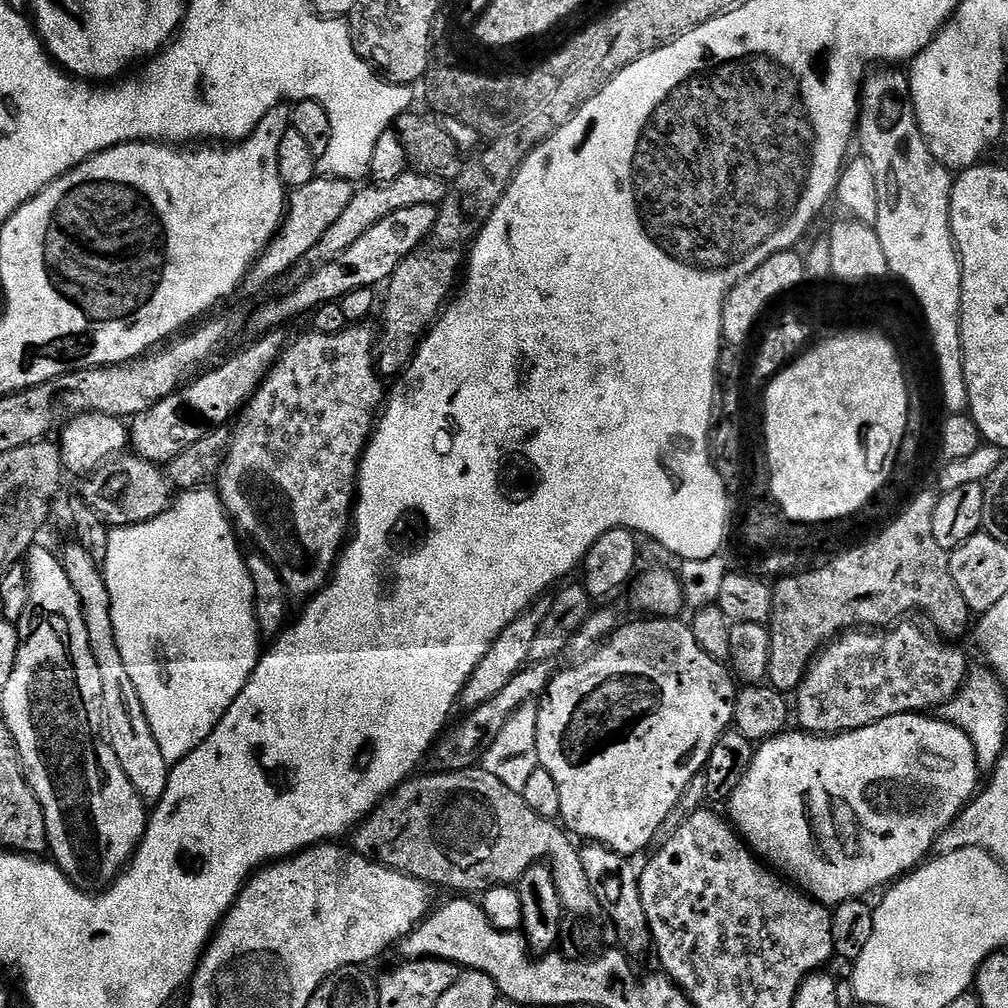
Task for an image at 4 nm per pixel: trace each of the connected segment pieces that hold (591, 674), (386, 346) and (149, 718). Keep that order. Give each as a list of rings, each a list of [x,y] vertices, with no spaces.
[[[680,618],[640,619],[644,620],[636,620],[633,624],[621,623],[592,655],[585,656],[583,660],[557,672],[539,701],[537,710],[537,758],[539,767],[550,770],[555,784],[558,785],[558,795],[562,798],[560,820],[563,827],[573,837],[581,836],[581,841],[605,844],[610,850],[629,858],[636,858],[643,848],[653,847],[652,839],[671,818],[672,811],[675,813],[679,809],[684,791],[703,773],[704,765],[710,758],[710,750],[714,750],[714,742],[733,727],[732,715],[738,691],[737,681],[731,671],[721,661],[710,658],[710,654],[706,654],[702,646],[698,646],[691,623],[684,621],[683,624],[683,619]]]
[[[424,246],[410,253],[394,270],[391,280],[387,281],[388,293],[382,296],[384,329],[378,332],[378,339],[374,344],[374,360],[381,377],[399,377],[404,367],[412,361],[417,346],[428,329],[436,323],[457,287],[458,277],[462,272],[461,253],[439,246],[428,247]]]
[[[211,487],[184,490],[173,499],[171,505],[158,518],[150,518],[141,524],[131,524],[125,528],[112,528],[108,533],[108,545],[104,547],[102,557],[102,571],[106,590],[110,596],[110,622],[114,638],[118,644],[118,654],[126,666],[126,674],[134,684],[134,690],[144,707],[146,722],[154,734],[154,742],[158,742],[158,750],[162,750],[162,758],[168,760],[169,765],[177,764],[186,754],[190,754],[218,726],[218,722],[230,710],[234,698],[242,694],[250,674],[254,670],[257,660],[262,655],[262,638],[256,631],[256,615],[254,614],[252,579],[248,573],[245,553],[240,553],[240,546],[234,525],[224,512],[219,495]]]

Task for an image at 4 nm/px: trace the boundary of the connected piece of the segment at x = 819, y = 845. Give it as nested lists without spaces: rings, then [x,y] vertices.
[[[919,712],[894,714],[894,718],[882,718],[882,722],[862,726],[853,732],[840,732],[836,736],[813,736],[803,730],[785,730],[780,735],[763,741],[753,751],[746,778],[738,782],[738,790],[734,790],[727,802],[727,819],[763,863],[771,866],[785,880],[822,905],[835,906],[847,900],[858,900],[867,897],[867,892],[872,892],[875,888],[883,889],[891,885],[929,859],[942,830],[949,828],[960,817],[972,797],[977,795],[978,785],[981,783],[982,769],[976,761],[976,748],[970,738],[953,724],[947,724],[942,718],[936,717],[935,720],[932,716],[935,715]]]

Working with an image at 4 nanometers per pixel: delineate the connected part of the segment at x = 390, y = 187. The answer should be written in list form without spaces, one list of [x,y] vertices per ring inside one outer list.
[[[411,170],[404,172],[402,178],[394,178],[394,182],[369,183],[367,187],[364,189],[361,187],[356,191],[354,198],[350,198],[350,206],[346,206],[346,211],[340,215],[338,222],[334,222],[334,226],[330,226],[330,230],[322,234],[318,246],[314,246],[314,250],[308,252],[306,260],[307,263],[310,262],[309,265],[319,266],[329,260],[338,260],[342,250],[350,250],[350,246],[354,246],[354,242],[358,242],[358,238],[362,238],[362,234],[370,230],[370,226],[375,226],[377,222],[382,222],[382,218],[394,214],[394,210],[406,210],[406,206],[426,206],[427,204],[439,206],[450,191],[445,181]]]

